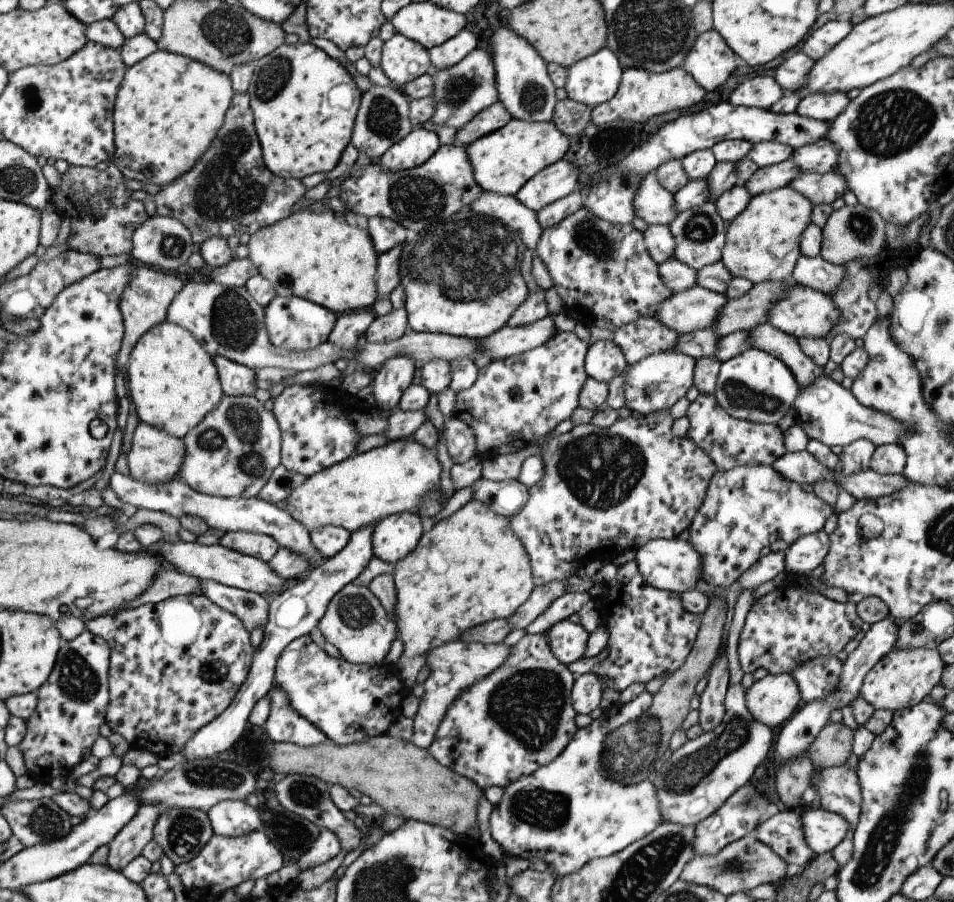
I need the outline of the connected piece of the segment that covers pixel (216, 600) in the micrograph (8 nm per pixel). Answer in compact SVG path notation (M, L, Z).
M202 580L202 594L214 605L234 614L249 633L253 628L263 628L267 617L267 603L260 594L226 587L212 580Z

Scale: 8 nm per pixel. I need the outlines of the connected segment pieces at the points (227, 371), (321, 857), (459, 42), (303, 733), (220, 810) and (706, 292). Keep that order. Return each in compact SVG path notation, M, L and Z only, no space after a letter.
M222 356L211 357L225 395L232 397L253 396L255 375L253 369L227 360Z
M320 829L311 846L303 851L303 854L296 858L297 868L303 871L307 868L323 864L331 858L335 858L341 850L339 841L333 832L327 829Z
M465 28L455 36L428 50L431 70L443 70L457 64L477 46L475 36Z
M271 685L266 692L269 712L265 719L268 737L275 743L291 743L300 747L326 741L326 736L306 718L303 718L286 700L286 694Z
M222 800L207 812L213 835L240 837L261 830L261 820L257 809L245 801Z
M695 285L687 290L671 293L653 317L678 334L713 329L720 307L727 299L723 293Z

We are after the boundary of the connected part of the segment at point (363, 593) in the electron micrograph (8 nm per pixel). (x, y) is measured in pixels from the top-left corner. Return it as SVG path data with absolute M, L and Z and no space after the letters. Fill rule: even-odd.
M347 583L329 601L323 616L316 624L325 641L335 646L341 658L358 665L379 665L397 637L396 624L389 617L380 600L368 589Z

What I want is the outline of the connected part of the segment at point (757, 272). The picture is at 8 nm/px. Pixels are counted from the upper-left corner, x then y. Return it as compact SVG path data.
M789 185L753 195L745 210L726 228L719 261L734 277L750 280L755 285L789 277L801 255L800 236L811 223L811 213L810 202Z

